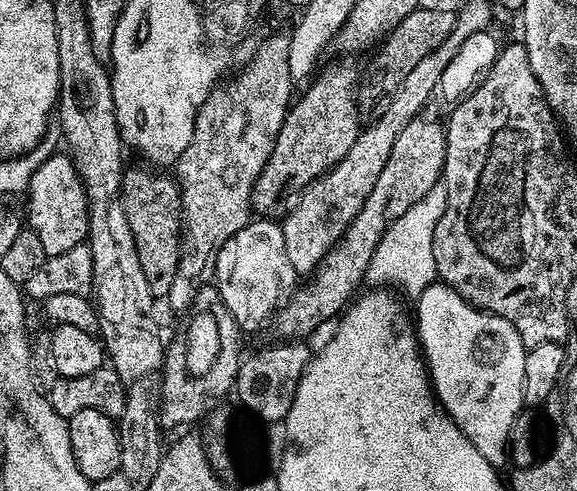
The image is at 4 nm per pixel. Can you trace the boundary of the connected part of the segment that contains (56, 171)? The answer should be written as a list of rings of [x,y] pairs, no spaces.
[[[56,152],[33,172],[32,181],[25,192],[25,199],[27,199],[26,224],[37,235],[37,239],[41,239],[41,247],[45,247],[48,257],[64,255],[65,251],[86,242],[89,227],[87,192],[81,175],[75,169],[75,162],[66,152]]]

